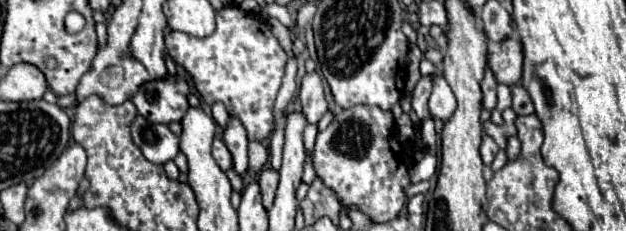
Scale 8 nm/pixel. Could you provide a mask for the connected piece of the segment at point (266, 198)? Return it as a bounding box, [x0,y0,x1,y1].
[257,167,279,211]

